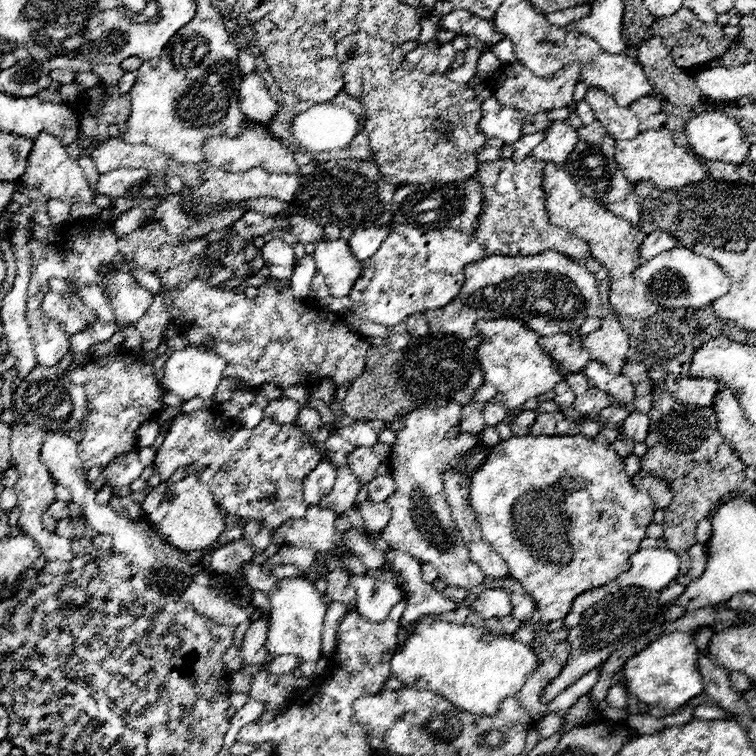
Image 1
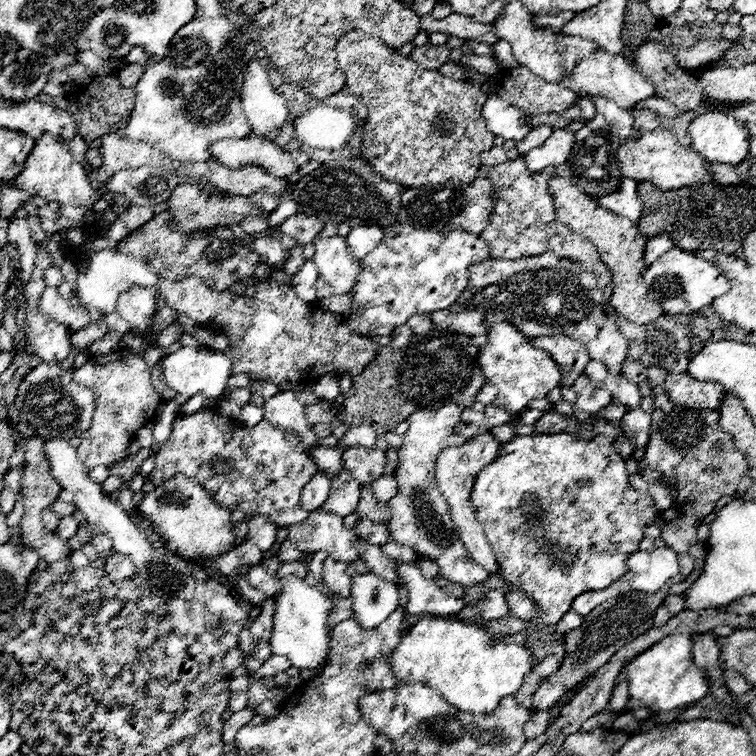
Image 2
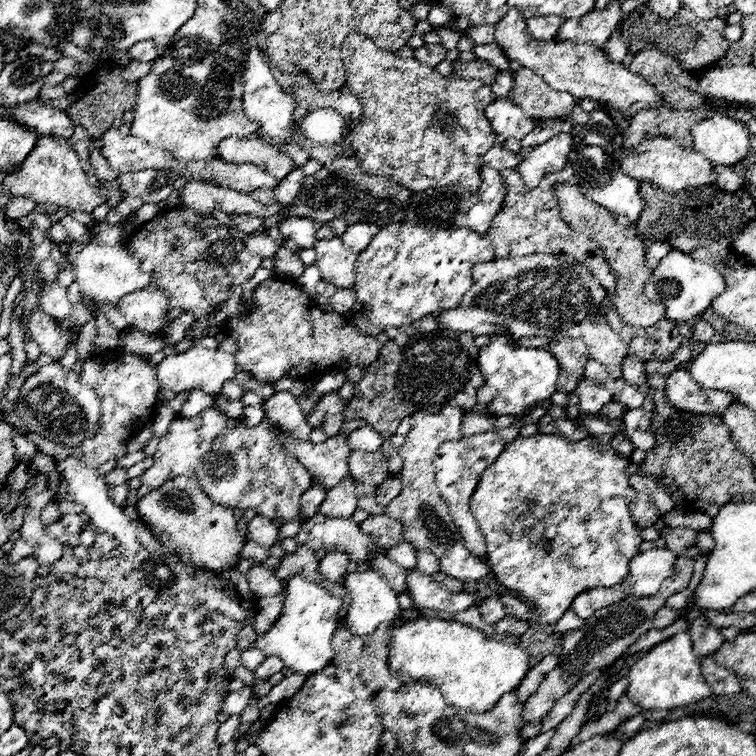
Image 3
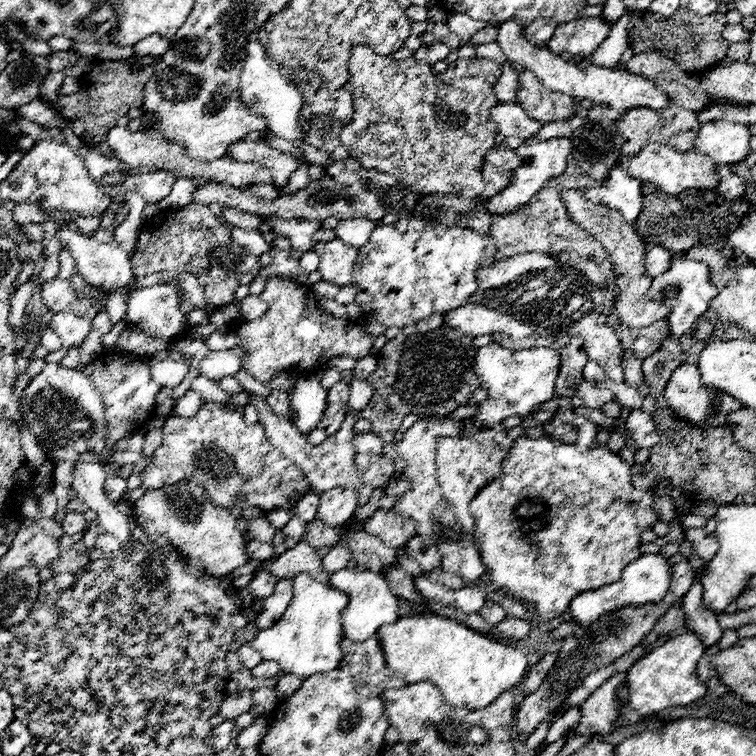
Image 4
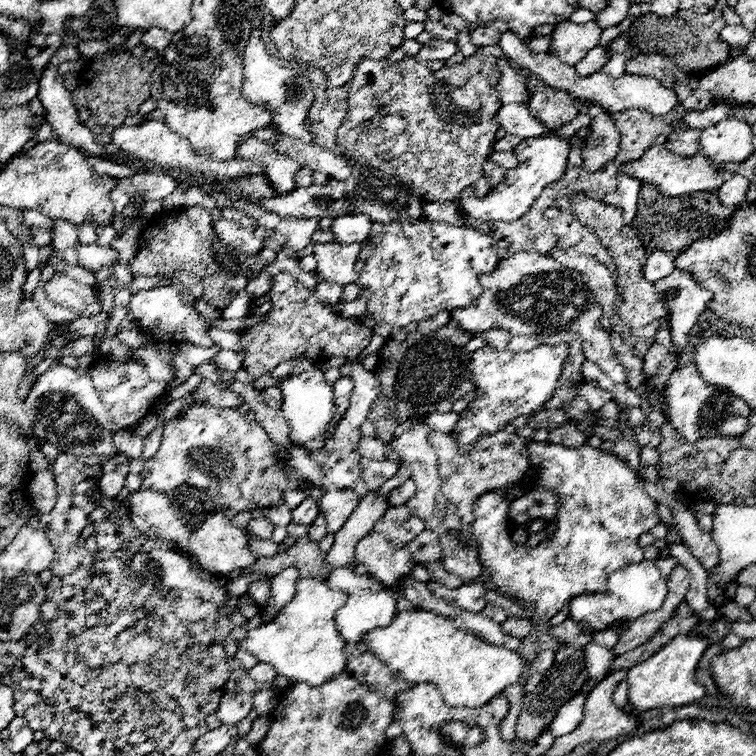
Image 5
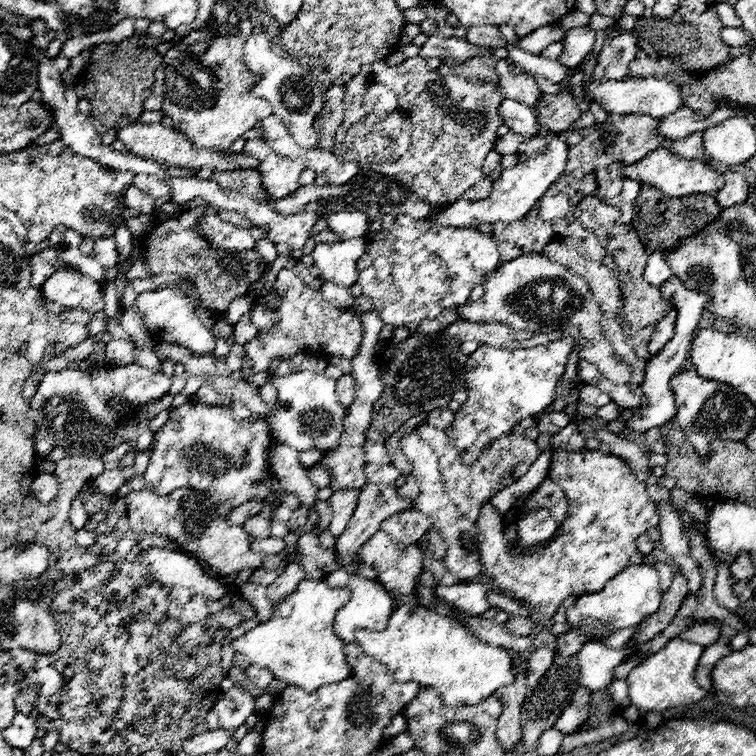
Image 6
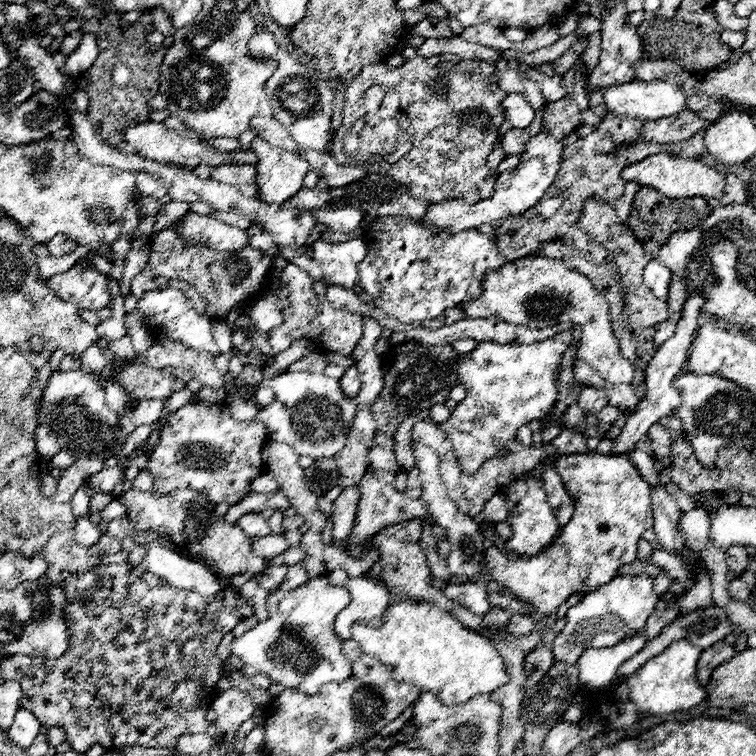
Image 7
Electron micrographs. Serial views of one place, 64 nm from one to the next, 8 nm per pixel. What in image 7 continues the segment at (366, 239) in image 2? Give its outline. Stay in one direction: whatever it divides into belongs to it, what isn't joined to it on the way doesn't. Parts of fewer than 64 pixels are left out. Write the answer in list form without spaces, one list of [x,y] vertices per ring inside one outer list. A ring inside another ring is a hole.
[[[338,208],[338,210],[314,210],[316,220],[320,224],[326,224],[328,230],[336,232],[350,232],[354,228],[362,226],[364,214],[356,208]]]

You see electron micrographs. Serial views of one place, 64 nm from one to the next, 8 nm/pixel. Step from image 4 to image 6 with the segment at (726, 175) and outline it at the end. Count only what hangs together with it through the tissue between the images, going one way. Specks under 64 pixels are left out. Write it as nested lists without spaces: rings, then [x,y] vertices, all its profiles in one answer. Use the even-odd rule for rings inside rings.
[[[726,172],[724,180],[726,180],[724,188],[716,194],[716,200],[720,202],[720,206],[730,208],[730,206],[736,206],[736,204],[744,204],[746,196],[748,196],[746,180],[736,172]]]

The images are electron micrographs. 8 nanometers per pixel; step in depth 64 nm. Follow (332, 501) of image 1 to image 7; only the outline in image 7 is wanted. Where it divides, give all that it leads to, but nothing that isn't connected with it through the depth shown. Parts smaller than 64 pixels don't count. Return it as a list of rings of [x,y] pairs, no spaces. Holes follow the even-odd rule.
[[[344,488],[340,496],[332,502],[334,504],[334,526],[332,536],[336,542],[344,542],[354,526],[354,516],[360,502],[360,490],[358,488]]]

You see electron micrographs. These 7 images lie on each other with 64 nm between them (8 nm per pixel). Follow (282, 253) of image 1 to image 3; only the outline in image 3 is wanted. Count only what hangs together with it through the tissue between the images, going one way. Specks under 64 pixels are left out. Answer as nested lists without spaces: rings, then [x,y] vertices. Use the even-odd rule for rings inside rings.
[[[252,234],[252,236],[246,236],[244,242],[246,242],[248,252],[256,254],[256,256],[262,258],[262,260],[266,260],[266,258],[274,260],[276,252],[280,250],[280,244],[278,244],[276,240],[272,240],[272,238],[264,236],[264,234]]]

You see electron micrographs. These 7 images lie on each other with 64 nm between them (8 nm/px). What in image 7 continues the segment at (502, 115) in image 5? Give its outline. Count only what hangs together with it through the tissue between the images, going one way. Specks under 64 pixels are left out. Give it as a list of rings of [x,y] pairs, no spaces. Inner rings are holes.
[[[508,94],[502,102],[502,108],[504,108],[504,118],[512,124],[512,128],[518,130],[526,130],[536,116],[536,110],[520,94]]]

